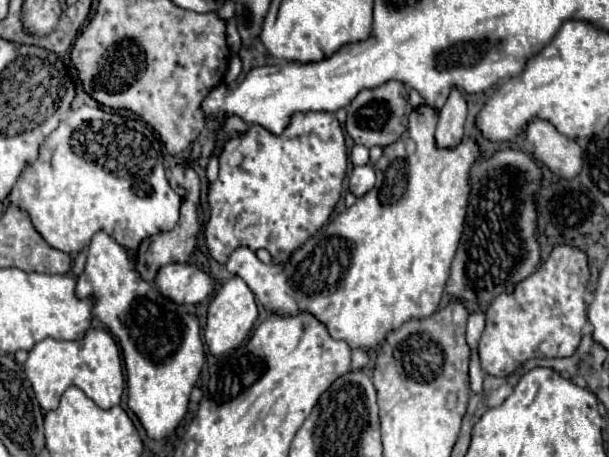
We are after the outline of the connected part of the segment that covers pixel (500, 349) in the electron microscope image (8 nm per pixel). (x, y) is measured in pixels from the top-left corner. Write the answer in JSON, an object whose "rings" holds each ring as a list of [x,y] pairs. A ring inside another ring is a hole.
{"rings":[[[556,246],[548,260],[520,282],[512,294],[500,294],[486,310],[486,328],[480,338],[480,360],[482,370],[490,376],[510,376],[524,360],[530,358],[558,358],[572,356],[582,338],[582,326],[586,324],[586,304],[584,292],[590,278],[588,258],[574,246]]]}

